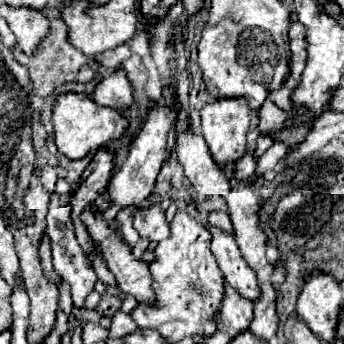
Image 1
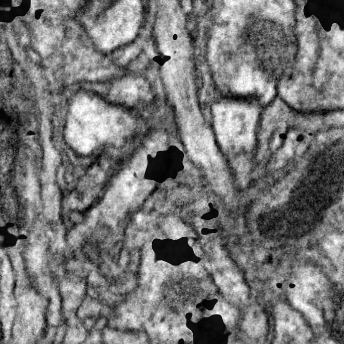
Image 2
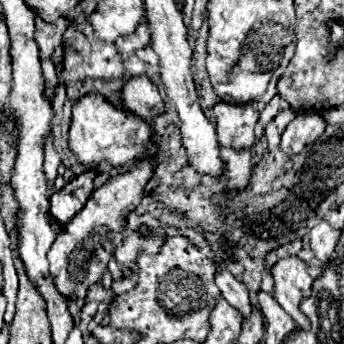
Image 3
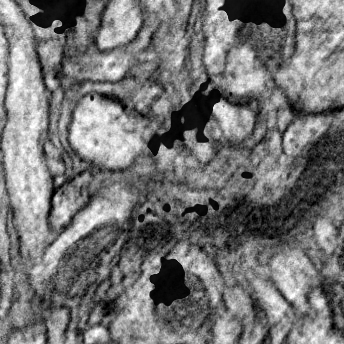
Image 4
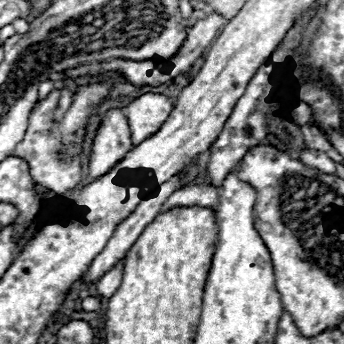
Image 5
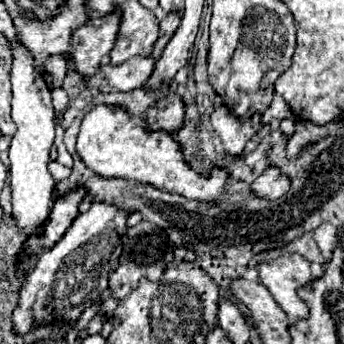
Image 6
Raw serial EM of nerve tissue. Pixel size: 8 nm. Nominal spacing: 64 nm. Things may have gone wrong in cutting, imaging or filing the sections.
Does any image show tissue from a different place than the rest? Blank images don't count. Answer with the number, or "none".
5

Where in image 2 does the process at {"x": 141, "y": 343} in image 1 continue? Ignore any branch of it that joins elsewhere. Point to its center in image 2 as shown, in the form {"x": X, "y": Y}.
{"x": 126, "y": 342}

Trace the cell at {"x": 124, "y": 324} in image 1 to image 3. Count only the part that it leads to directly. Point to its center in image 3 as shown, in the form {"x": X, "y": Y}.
{"x": 87, "y": 314}

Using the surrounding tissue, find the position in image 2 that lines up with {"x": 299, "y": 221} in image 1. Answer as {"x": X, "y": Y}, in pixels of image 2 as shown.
{"x": 287, "y": 222}

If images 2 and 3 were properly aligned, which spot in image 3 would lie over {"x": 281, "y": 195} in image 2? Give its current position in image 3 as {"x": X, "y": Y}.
{"x": 277, "y": 195}

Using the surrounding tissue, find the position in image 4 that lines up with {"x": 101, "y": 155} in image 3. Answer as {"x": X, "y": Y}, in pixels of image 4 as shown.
{"x": 100, "y": 149}

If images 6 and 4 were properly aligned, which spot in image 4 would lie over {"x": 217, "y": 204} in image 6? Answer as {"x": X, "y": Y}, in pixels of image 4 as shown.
{"x": 219, "y": 192}

